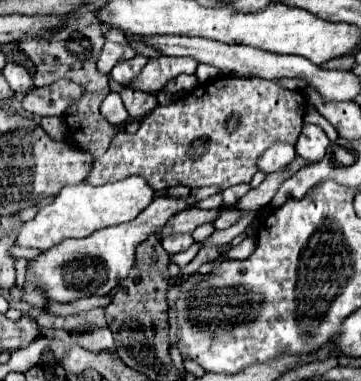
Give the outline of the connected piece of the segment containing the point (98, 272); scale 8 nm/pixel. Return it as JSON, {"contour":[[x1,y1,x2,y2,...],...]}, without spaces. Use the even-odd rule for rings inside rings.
{"contour":[[189,196,185,200,175,200,175,198,155,198,135,220,119,224,119,226,109,226,99,232,93,232,87,238,81,240,61,240,49,250,43,250,37,258,27,260,27,276,35,286,41,290,41,294,47,300,57,300,57,302,71,302,77,298,87,298,87,296,107,296,115,290,119,280,127,278,133,260,135,260,135,246,141,244,149,234,157,234,159,228,175,214,185,210,189,204,195,200]]}

